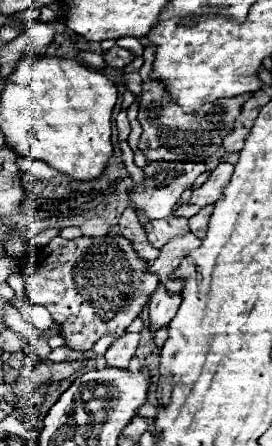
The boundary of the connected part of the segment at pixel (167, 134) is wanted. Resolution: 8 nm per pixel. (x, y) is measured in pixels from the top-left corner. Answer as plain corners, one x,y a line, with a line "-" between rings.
156,45
144,47
144,55
142,55
144,65
140,67
142,101
138,109
138,121
144,133
138,147
148,161
204,161
218,149
218,145
222,145
224,137
234,129
234,123
242,113
242,105
252,97
252,93
230,99
218,99
216,103
204,105
196,113
184,113
178,107
178,103
172,103
172,97
168,95
164,83
160,83
160,79
150,77
154,53
156,53

